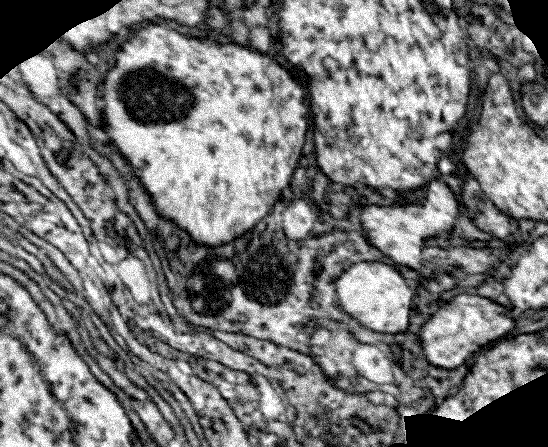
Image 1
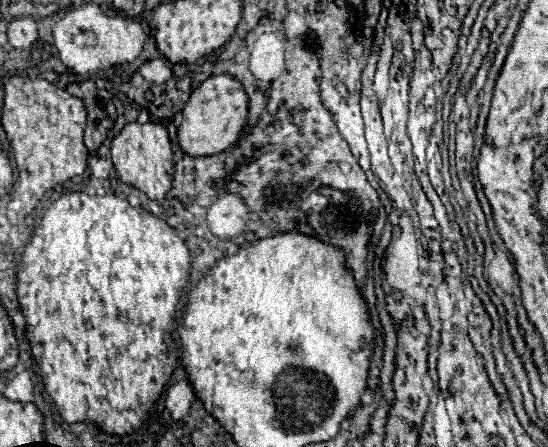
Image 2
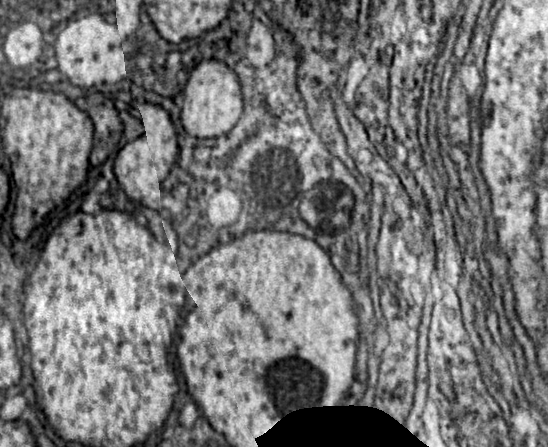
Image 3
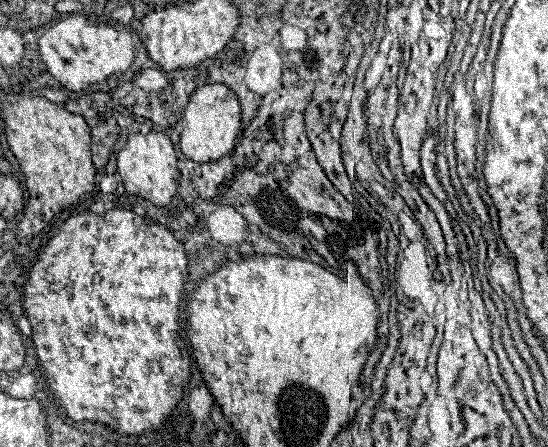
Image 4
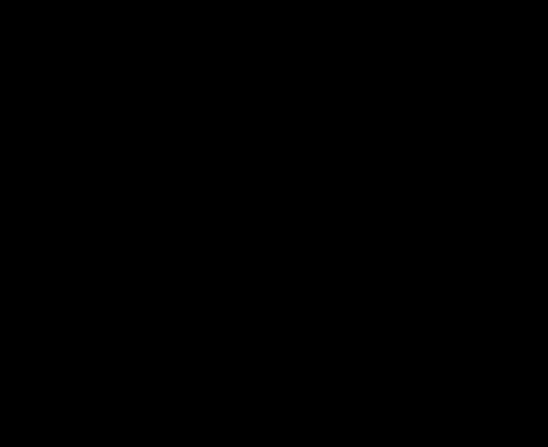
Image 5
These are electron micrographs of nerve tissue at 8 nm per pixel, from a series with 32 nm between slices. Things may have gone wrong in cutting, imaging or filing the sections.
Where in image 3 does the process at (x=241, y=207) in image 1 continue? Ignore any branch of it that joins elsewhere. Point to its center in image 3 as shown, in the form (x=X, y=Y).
(x=264, y=330)

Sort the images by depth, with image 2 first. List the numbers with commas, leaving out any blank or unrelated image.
2, 4, 1, 3

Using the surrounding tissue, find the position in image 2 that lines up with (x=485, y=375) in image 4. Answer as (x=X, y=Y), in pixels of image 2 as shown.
(x=480, y=381)

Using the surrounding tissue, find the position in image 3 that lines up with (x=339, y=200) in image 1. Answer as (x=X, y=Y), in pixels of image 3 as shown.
(x=173, y=202)

